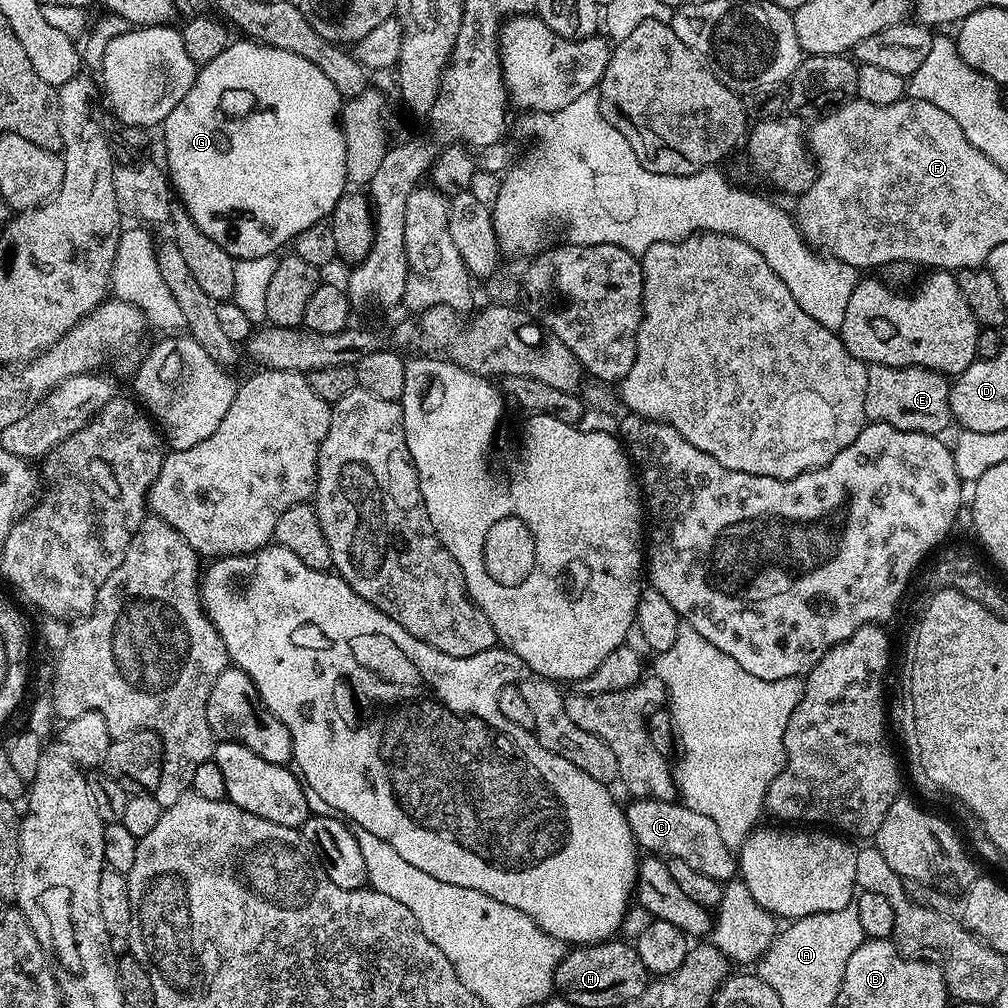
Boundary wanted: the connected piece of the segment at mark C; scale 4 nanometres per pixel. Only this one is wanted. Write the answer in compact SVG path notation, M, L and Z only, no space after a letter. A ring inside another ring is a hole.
M633 799L631 803L626 808L628 825L637 845L645 853L687 862L693 870L698 870L698 874L706 874L711 880L727 882L737 875L738 860L733 849L722 842L718 826L714 826L706 814L698 814L698 810L690 810L676 800Z

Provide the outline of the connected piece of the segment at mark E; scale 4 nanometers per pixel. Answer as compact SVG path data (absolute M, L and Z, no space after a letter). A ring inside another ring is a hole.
M869 364L866 374L864 415L877 424L889 424L898 430L922 434L944 434L953 423L950 410L950 380L942 372L929 368L899 368Z

